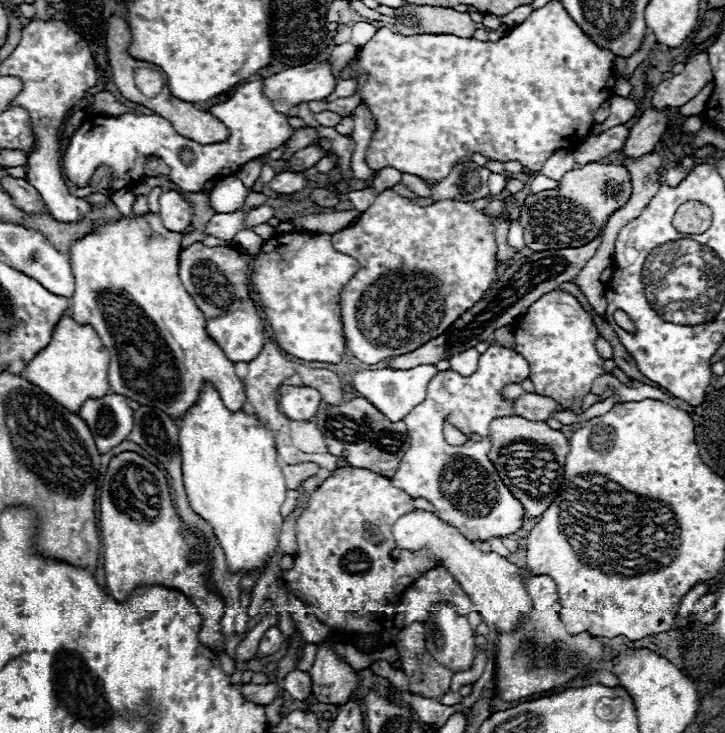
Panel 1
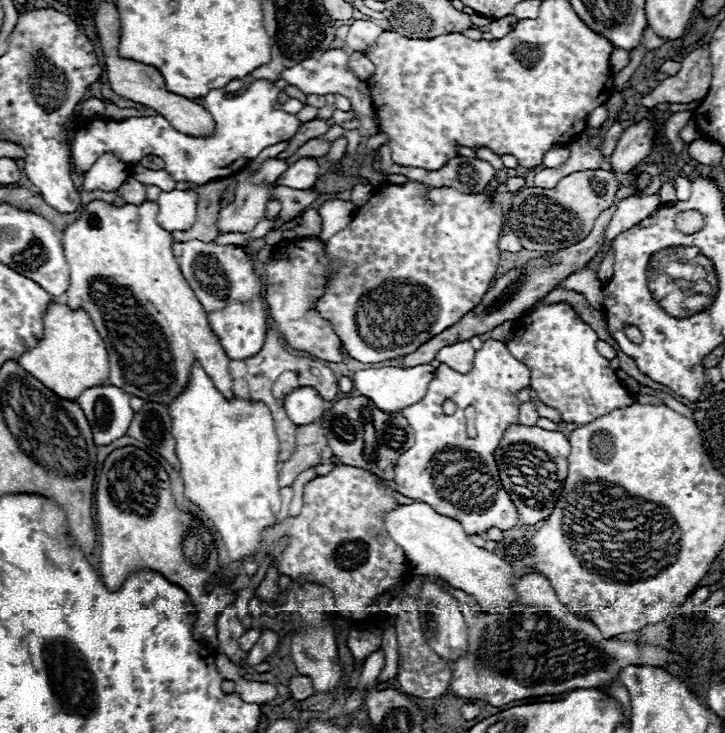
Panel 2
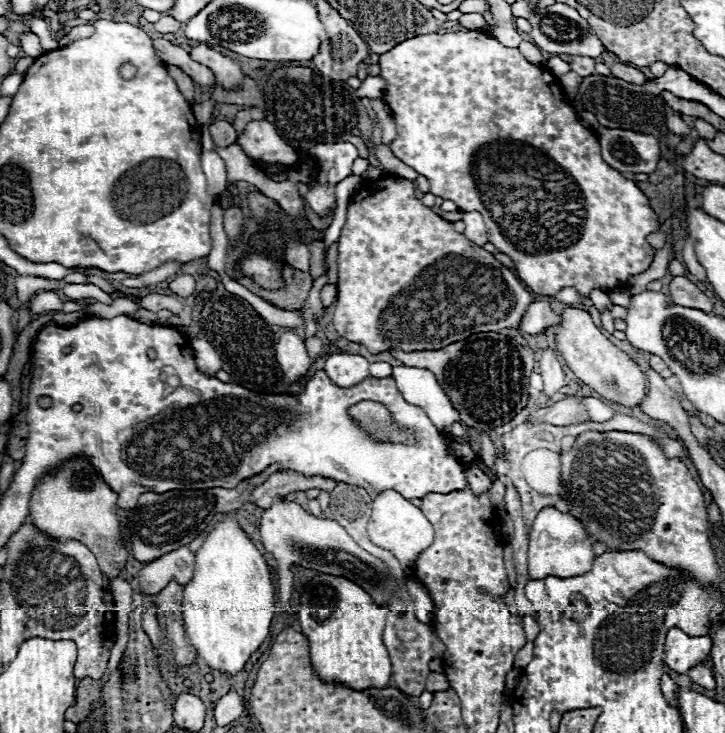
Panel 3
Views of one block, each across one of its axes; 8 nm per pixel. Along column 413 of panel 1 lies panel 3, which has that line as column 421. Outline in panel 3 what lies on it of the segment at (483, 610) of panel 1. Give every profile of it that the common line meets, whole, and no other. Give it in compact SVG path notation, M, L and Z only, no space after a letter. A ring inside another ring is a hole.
M386 490L386 492L380 492L374 502L372 502L372 520L368 522L368 534L370 534L370 540L380 546L380 548L386 548L390 550L398 562L402 564L404 572L406 574L412 574L414 572L414 562L418 558L418 554L428 548L432 544L432 538L434 538L434 530L432 530L432 524L428 522L428 518L420 512L420 508L416 508L414 504L410 504L404 496L396 494L394 490Z

